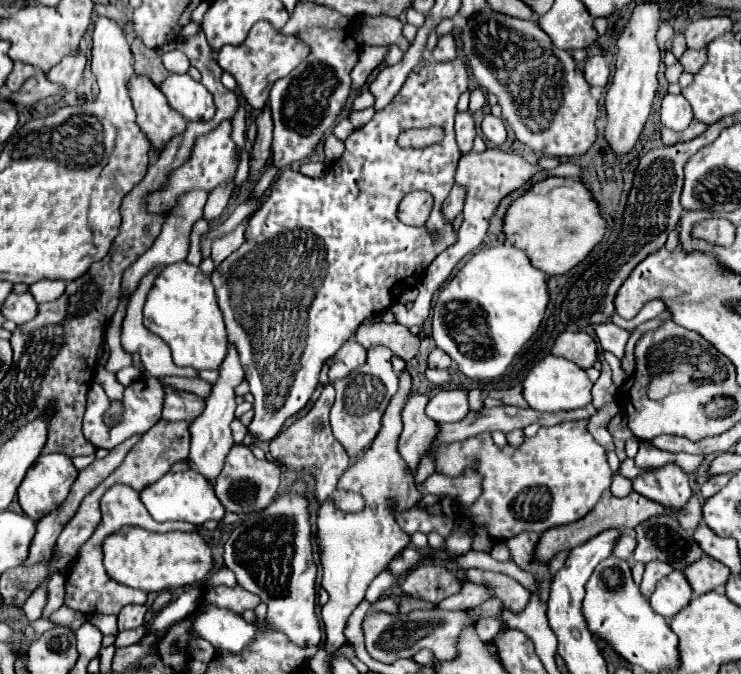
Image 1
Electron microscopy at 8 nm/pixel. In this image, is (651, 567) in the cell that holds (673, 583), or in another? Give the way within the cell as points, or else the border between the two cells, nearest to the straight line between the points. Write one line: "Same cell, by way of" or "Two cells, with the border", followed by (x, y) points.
Two cells, with the border (648, 599), (652, 595), (652, 592), (655, 590), (656, 584), (662, 578), (665, 578), (666, 576), (668, 576), (668, 574), (671, 574), (675, 569)

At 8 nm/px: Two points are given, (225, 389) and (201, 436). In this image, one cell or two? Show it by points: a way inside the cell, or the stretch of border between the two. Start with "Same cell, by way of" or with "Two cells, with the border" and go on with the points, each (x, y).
Same cell, by way of (205, 429)

